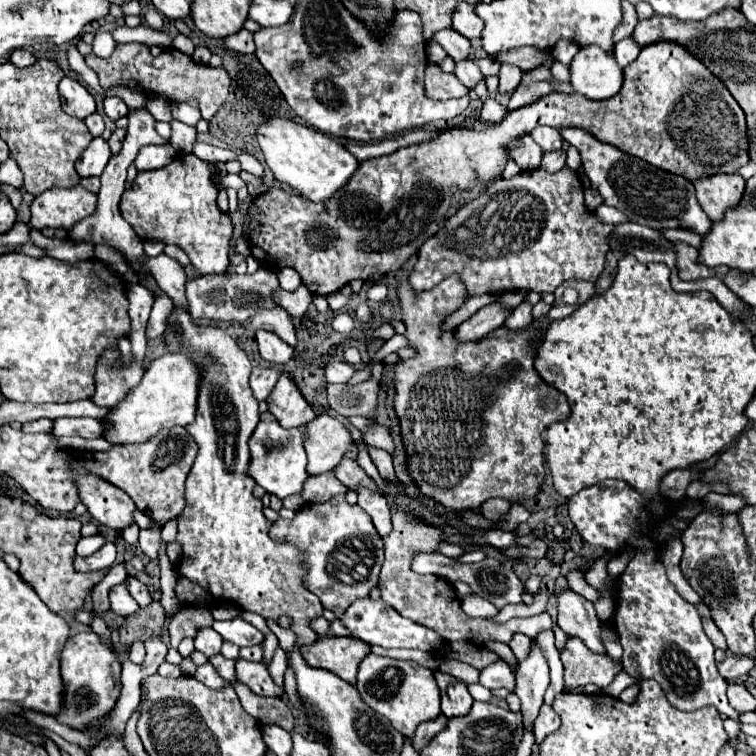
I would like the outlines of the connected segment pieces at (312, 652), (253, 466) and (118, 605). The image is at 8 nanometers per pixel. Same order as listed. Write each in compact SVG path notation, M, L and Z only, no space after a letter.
M322 637L302 647L302 657L308 665L332 671L352 685L356 683L358 665L366 655L370 655L370 645L356 637Z
M264 413L260 417L260 423L254 431L254 437L250 437L250 451L252 451L252 463L250 463L250 477L264 487L270 495L278 495L280 499L286 499L290 495L298 495L304 489L306 479L310 477L306 471L306 445L308 433L304 427L296 429L284 429L272 413Z
M126 583L122 585L116 585L110 589L110 609L122 617L126 615L132 615L138 611L138 603L130 597L128 589L126 589Z

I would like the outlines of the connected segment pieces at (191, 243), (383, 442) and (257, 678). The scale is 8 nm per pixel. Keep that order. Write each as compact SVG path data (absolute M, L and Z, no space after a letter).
M190 153L176 157L162 169L138 173L134 185L122 195L120 213L142 241L158 239L162 243L178 245L190 257L198 275L226 273L234 227L230 215L220 211L216 197L218 189L212 181L208 163Z
M374 421L374 429L368 431L368 433L364 433L362 437L364 437L364 441L366 441L368 445L372 445L372 447L380 447L380 449L386 449L390 455L394 455L394 441L392 441L390 433L388 433L382 425L378 425L376 421Z
M246 659L236 661L236 677L240 683L248 685L256 695L268 695L268 697L280 697L280 687L272 681L268 667L264 663L252 663Z

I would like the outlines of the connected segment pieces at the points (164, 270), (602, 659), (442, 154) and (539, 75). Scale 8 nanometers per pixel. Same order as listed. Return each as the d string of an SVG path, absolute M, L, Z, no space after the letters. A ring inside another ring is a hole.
M160 253L156 257L148 257L144 255L140 261L140 267L146 269L148 273L152 273L152 277L158 281L160 289L174 301L176 309L174 313L186 313L188 309L188 301L186 301L186 273L184 269L170 259L168 255Z
M568 637L566 647L560 651L560 659L566 669L564 693L572 693L574 687L594 683L604 691L614 675L622 671L622 665L614 665L606 655L596 655L578 637Z
M652 43L642 47L638 59L624 69L624 85L620 93L606 101L590 101L578 97L578 93L566 95L554 91L530 105L508 111L500 123L484 123L476 119L472 121L472 125L466 127L444 129L430 141L408 145L390 155L362 161L358 173L354 173L354 177L350 179L350 185L346 185L342 193L334 195L326 203L312 203L306 201L306 197L302 195L292 195L282 189L270 189L264 195L258 195L254 199L254 207L248 207L244 211L244 229L252 219L260 221L262 225L258 233L250 235L250 251L262 263L262 267L270 271L296 267L302 283L314 295L336 293L352 279L368 279L376 271L398 271L426 239L436 235L444 227L444 223L458 213L458 209L486 193L490 181L502 179L502 171L510 161L508 143L518 141L522 135L528 135L538 125L548 125L554 129L582 129L602 143L610 143L620 151L626 151L674 175L682 175L688 181L708 179L716 173L736 173L742 165L750 163L746 117L730 91L680 45ZM390 169L400 171L400 185L394 199L390 203L382 203L378 197L380 175ZM256 207L262 211L262 217L256 213Z
M536 69L536 71L526 71L524 75L522 75L522 81L520 81L520 85L530 85L530 83L538 83L538 81L550 81L552 79L552 75L550 75L550 71L548 69Z

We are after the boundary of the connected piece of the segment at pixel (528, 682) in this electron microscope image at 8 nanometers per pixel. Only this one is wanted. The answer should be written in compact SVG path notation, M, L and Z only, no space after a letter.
M532 643L532 651L526 661L520 663L516 671L516 695L522 701L522 717L524 717L524 727L534 729L534 719L538 715L540 705L544 703L544 691L550 683L548 677L548 663L544 659L544 653L540 651L538 643Z

